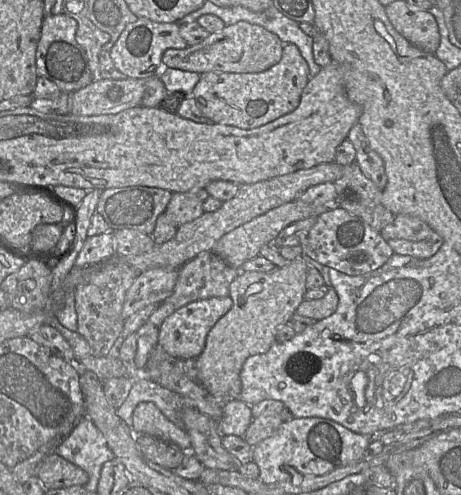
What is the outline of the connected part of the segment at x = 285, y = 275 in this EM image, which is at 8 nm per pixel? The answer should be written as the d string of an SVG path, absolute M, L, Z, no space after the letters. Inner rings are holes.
M300 256L271 272L239 271L229 287L232 306L211 328L203 351L195 359L198 381L214 398L222 402L238 398L244 362L250 356L266 353L276 342L278 329L287 324L305 298L309 268Z

